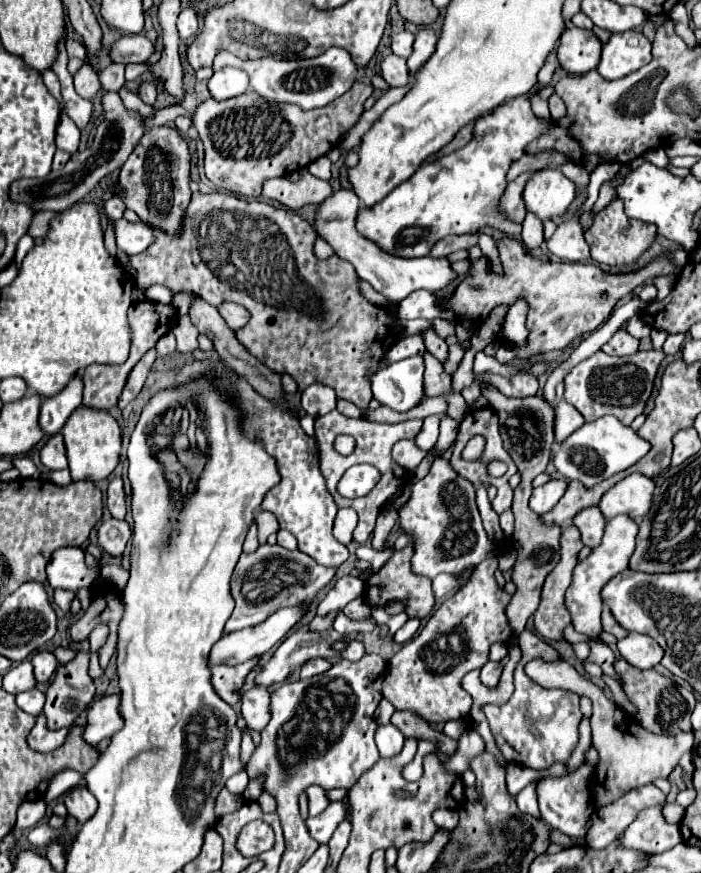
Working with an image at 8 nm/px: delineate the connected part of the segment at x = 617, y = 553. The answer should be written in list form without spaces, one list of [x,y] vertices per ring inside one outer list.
[[[619,515],[607,521],[607,529],[603,535],[603,545],[595,547],[593,553],[579,561],[577,567],[573,569],[573,583],[567,589],[565,595],[565,605],[571,613],[573,619],[573,627],[577,633],[601,633],[601,609],[603,609],[603,601],[599,591],[603,589],[603,585],[615,577],[615,573],[623,571],[629,563],[629,557],[635,551],[635,537],[639,533],[639,525],[627,517],[627,515]]]

